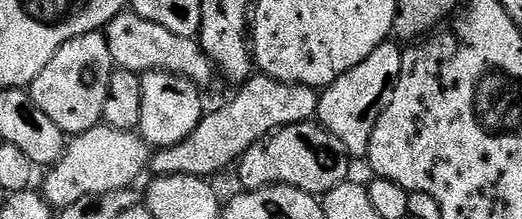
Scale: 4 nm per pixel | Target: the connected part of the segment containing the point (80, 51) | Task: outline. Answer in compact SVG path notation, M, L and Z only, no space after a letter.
M103 31L82 34L66 42L46 62L46 70L34 78L30 85L32 101L69 137L95 128L104 118L104 103L110 90L110 78L114 71L108 37Z

